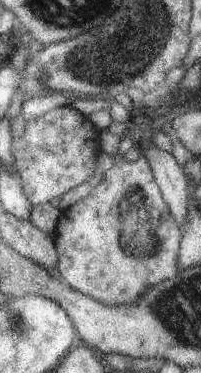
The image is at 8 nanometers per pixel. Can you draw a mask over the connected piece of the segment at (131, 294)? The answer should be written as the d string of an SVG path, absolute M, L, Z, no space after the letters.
M108 129L100 130L102 151L116 158L115 165L104 173L102 182L93 188L89 195L63 211L54 230L55 245L59 254L57 268L63 281L82 294L114 306L130 305L139 301L150 286L174 278L180 272L177 263L178 250L184 230L163 197L150 161L146 156L132 162L123 160L122 156L116 153L120 139Z

